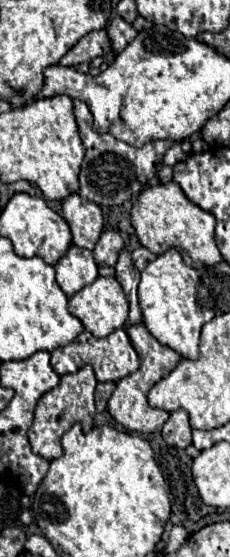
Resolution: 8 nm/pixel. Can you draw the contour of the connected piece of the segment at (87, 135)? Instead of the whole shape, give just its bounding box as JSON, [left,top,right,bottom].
[74,99,172,205]

